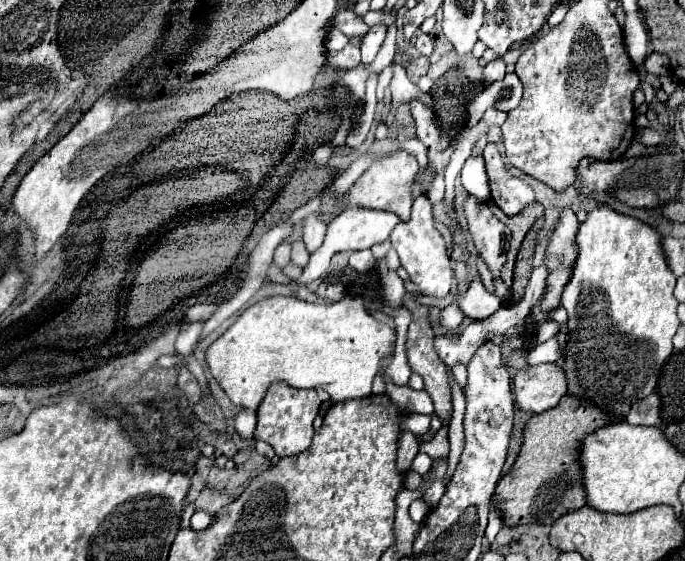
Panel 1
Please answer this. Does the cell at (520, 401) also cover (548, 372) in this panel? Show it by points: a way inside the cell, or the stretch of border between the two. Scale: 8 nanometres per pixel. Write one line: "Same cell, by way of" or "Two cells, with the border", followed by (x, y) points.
Same cell, by way of (536, 387)

